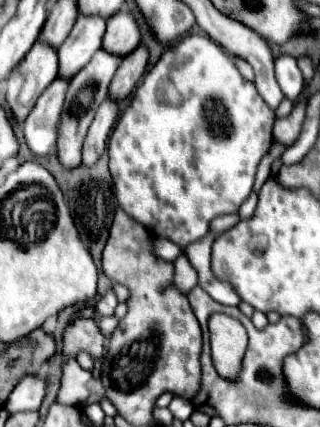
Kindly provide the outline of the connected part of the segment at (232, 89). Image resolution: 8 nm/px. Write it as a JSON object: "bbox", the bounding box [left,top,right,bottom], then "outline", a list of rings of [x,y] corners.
{"bbox":[108,34,276,250],"outline":[[[200,34],[184,36],[174,48],[168,48],[160,56],[160,60],[152,66],[152,70],[144,76],[144,82],[138,86],[132,102],[128,104],[124,114],[118,118],[118,122],[116,122],[114,130],[112,130],[112,136],[110,136],[110,142],[108,142],[108,154],[110,154],[110,174],[112,174],[114,188],[116,188],[118,204],[124,208],[124,212],[130,218],[144,224],[154,236],[168,238],[168,240],[172,240],[174,244],[178,244],[184,250],[188,244],[198,242],[208,234],[208,226],[216,216],[236,214],[240,204],[250,196],[254,176],[256,176],[256,168],[258,168],[262,156],[272,146],[274,118],[276,118],[274,112],[266,106],[266,102],[262,102],[260,94],[256,92],[256,86],[252,82],[248,82],[240,74],[240,70],[234,64],[234,58],[230,58],[230,54],[226,50],[222,50],[218,44],[214,44],[214,40],[208,38],[208,36],[200,36]]]}

